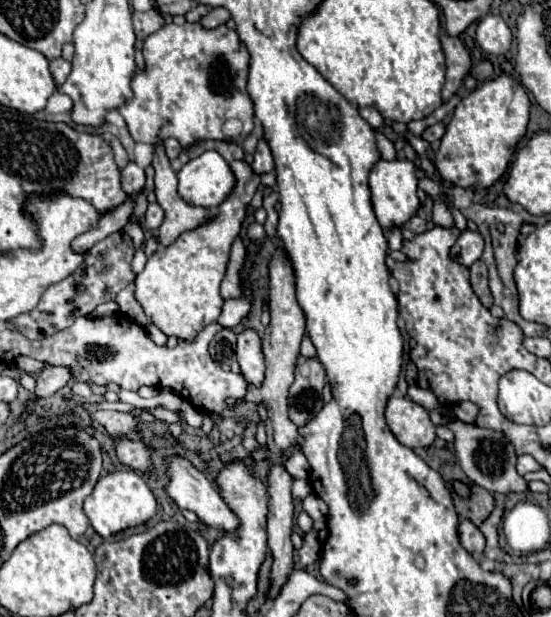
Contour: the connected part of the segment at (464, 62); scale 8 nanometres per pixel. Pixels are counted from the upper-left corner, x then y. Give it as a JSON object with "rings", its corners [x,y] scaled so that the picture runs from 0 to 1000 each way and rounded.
{"rings":[[[802,53],[799,66],[802,66],[806,89],[809,89],[809,138],[802,144],[802,160],[813,164],[828,151],[828,144],[838,138],[838,128],[853,115],[857,96],[853,96],[849,79],[831,60],[817,60]]]}

